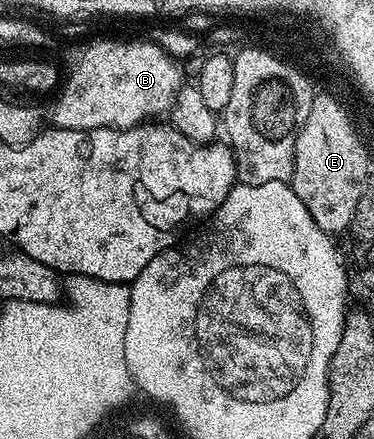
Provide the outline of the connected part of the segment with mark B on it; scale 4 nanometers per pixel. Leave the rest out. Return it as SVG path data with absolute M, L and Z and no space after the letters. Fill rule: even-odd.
M108 38L105 42L96 42L85 48L80 63L69 78L67 75L52 118L50 114L51 125L61 130L85 132L107 126L126 130L155 119L152 118L155 114L167 115L182 85L180 66L177 59L149 40L115 42ZM108 70L112 73L112 82L108 82Z

